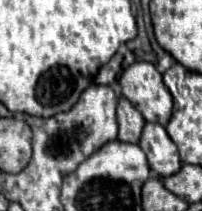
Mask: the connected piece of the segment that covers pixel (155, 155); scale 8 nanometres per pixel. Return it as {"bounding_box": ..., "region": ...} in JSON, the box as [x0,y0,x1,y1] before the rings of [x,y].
{"bounding_box":[140,124,182,178],"region":[[[146,124],[142,138],[140,138],[140,148],[146,150],[148,164],[152,172],[156,172],[160,178],[172,176],[182,168],[182,162],[178,158],[178,148],[170,140],[168,132],[160,124]]]}

